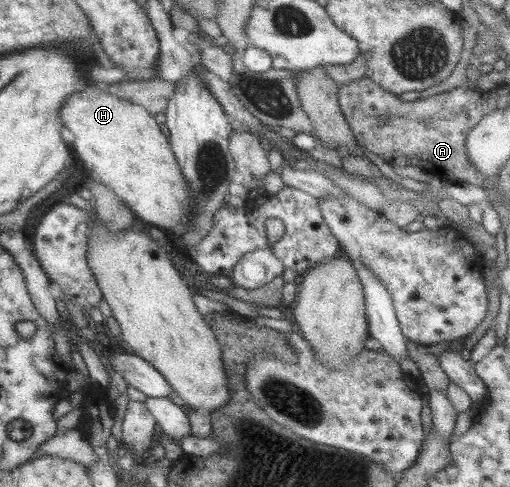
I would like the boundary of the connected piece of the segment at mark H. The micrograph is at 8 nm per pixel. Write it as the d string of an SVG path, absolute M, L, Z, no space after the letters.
M89 84L79 92L69 95L59 109L64 128L74 134L71 145L74 154L80 158L88 173L121 197L126 205L145 222L154 225L162 234L168 232L180 235L191 217L191 197L187 181L180 171L177 159L172 151L169 137L160 130L157 117L140 104L116 97L94 84Z

